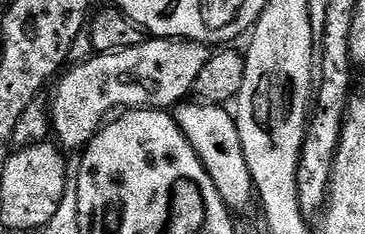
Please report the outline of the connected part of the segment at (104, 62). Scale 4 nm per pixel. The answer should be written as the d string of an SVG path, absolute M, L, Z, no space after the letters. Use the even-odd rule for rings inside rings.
M149 37L131 49L110 55L94 54L70 66L56 80L57 92L51 95L51 131L55 137L57 134L56 142L66 152L80 152L97 136L106 120L122 109L176 108L194 94L193 86L210 54L206 44L190 39Z

